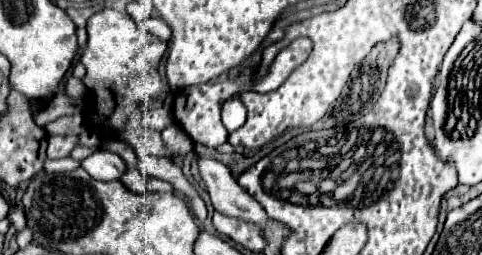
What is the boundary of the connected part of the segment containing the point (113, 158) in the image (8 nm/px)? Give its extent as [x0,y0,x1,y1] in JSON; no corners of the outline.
[81,150,127,182]

